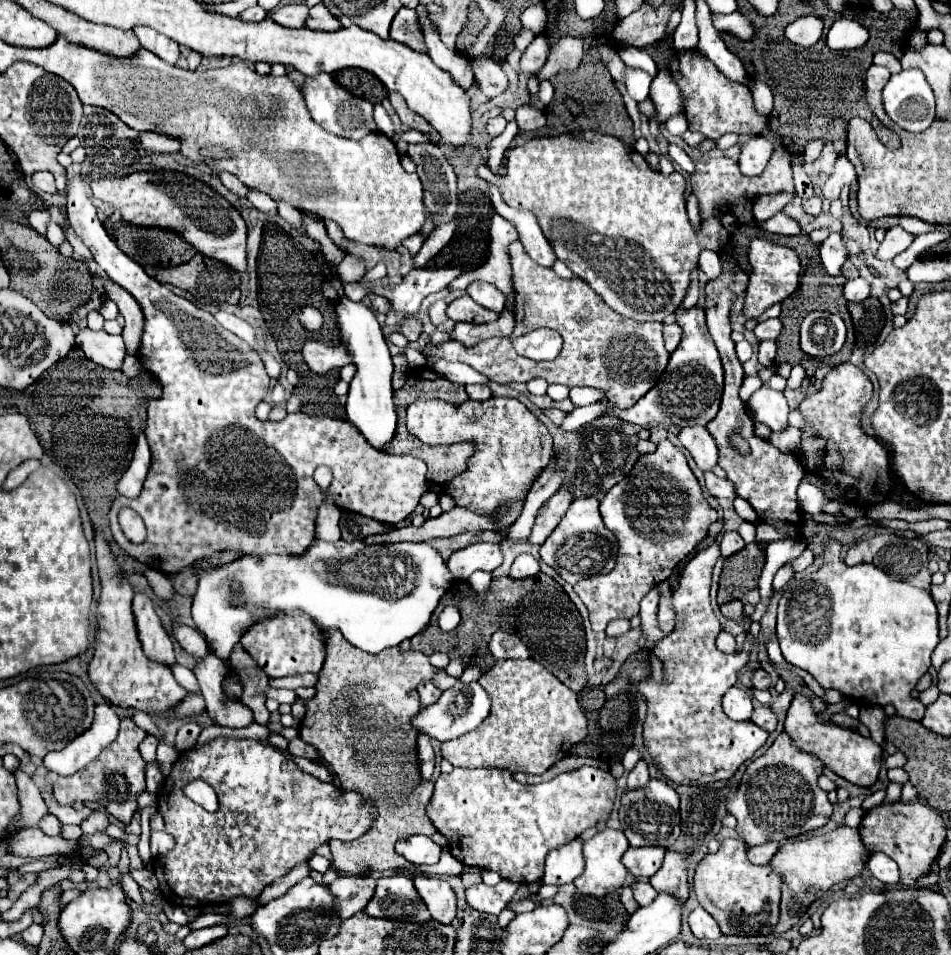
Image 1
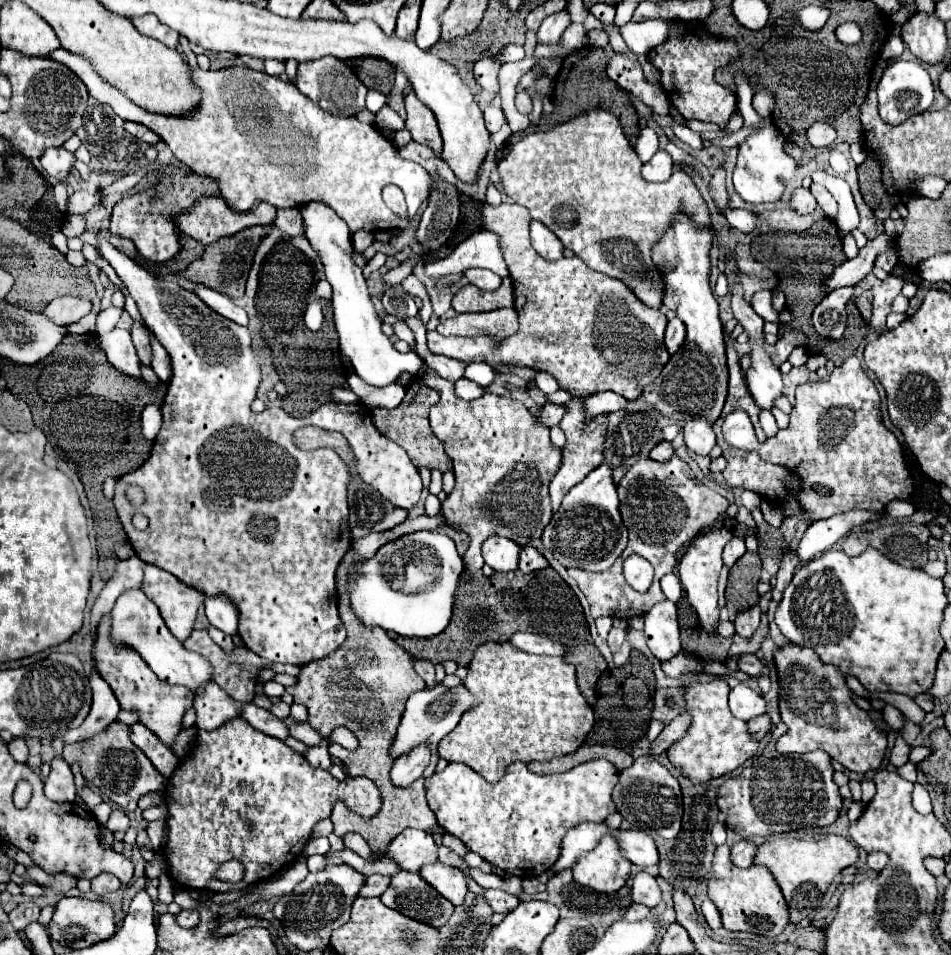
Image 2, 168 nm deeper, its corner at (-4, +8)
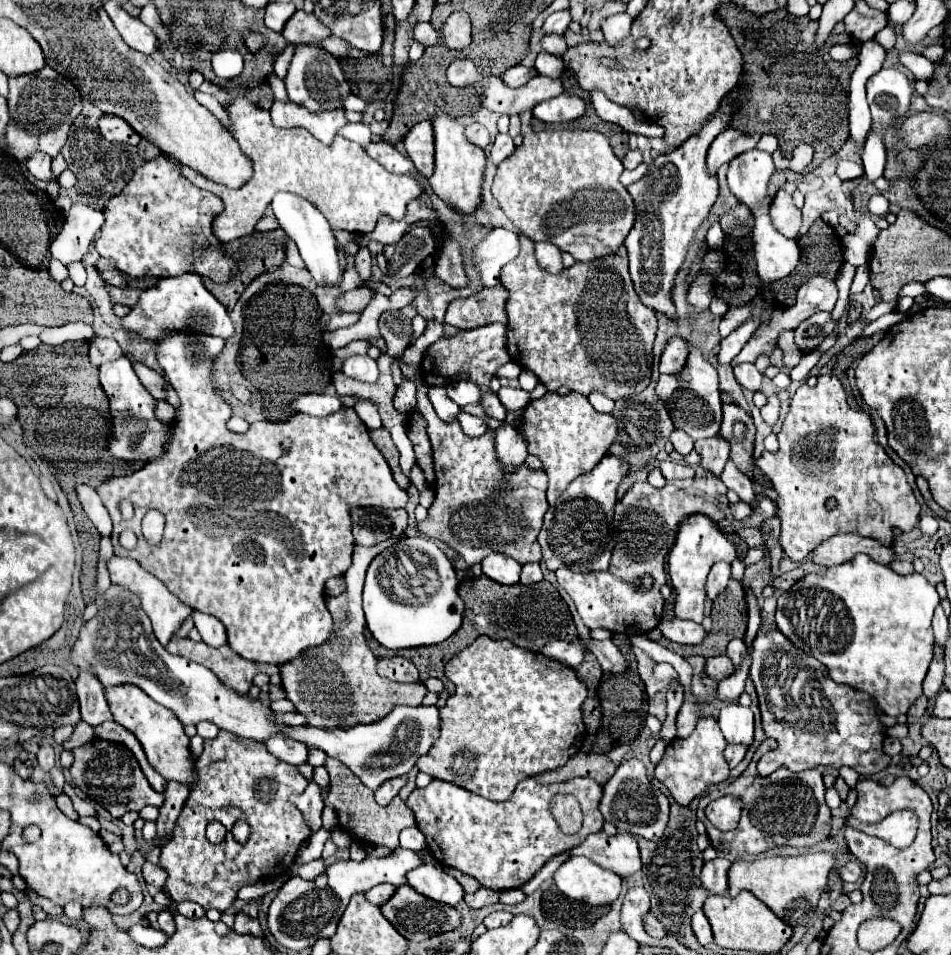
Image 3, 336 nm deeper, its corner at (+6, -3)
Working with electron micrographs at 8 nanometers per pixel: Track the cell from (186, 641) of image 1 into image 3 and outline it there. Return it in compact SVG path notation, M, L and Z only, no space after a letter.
M113 557L109 563L109 573L111 573L111 583L115 585L121 585L125 587L127 591L131 591L133 595L139 597L141 601L141 609L149 615L151 623L153 623L153 631L155 631L155 637L167 645L169 639L175 635L175 631L181 627L181 623L193 613L189 605L181 603L161 581L157 581L151 573L147 573L145 569L141 569L141 565L133 559L123 559L123 557Z

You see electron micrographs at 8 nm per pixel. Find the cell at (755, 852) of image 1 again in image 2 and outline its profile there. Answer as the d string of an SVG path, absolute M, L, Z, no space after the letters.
M741 840L731 848L731 862L737 868L749 868L753 864L753 856L757 852L757 844L751 840Z

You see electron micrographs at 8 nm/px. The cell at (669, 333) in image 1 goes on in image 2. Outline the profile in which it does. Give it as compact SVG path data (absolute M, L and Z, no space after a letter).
M679 318L669 320L669 324L665 328L665 346L667 346L667 352L675 354L681 348L683 340L685 340L685 324Z

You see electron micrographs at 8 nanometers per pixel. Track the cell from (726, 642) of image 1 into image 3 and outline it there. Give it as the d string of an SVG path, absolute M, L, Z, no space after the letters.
M681 619L663 621L661 629L667 639L681 645L699 645L707 637L707 631L699 623L693 623L693 621L681 621Z

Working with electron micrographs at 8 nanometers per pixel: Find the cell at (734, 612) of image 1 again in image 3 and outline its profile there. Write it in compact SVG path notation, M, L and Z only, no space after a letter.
M733 639L733 641L729 641L729 645L727 645L727 657L735 663L735 667L739 667L739 663L741 663L741 659L745 657L745 643L743 643L743 639Z

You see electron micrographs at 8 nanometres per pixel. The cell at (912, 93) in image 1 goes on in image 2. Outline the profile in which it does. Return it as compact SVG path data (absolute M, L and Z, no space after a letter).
M897 58L885 68L885 72L879 80L879 86L877 86L877 98L879 98L879 116L881 116L881 120L895 126L895 124L905 122L909 116L925 112L931 106L931 102L933 102L933 84L931 84L931 78L929 78L927 70L917 60Z

